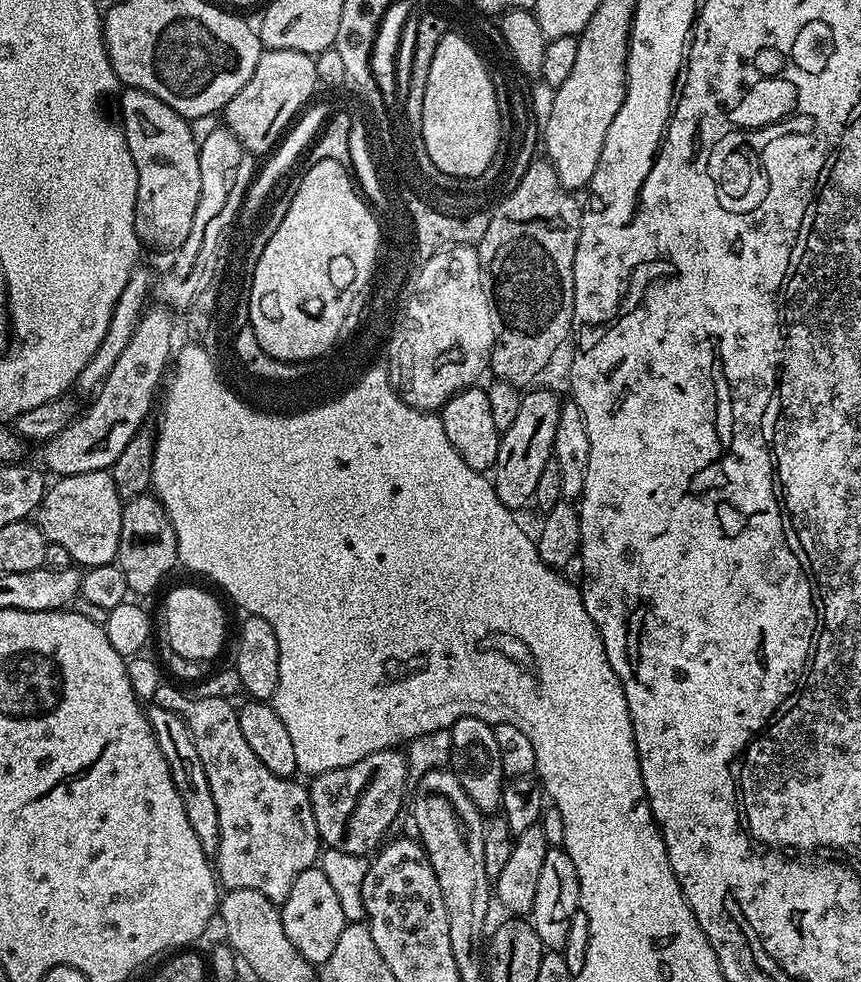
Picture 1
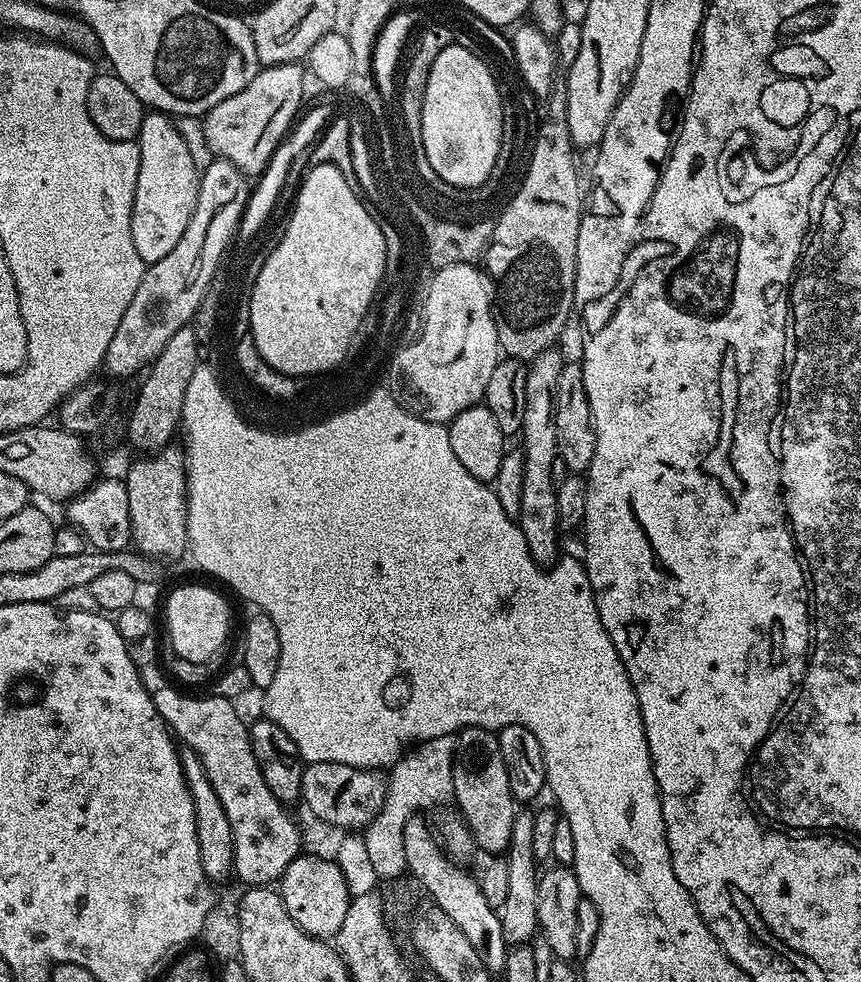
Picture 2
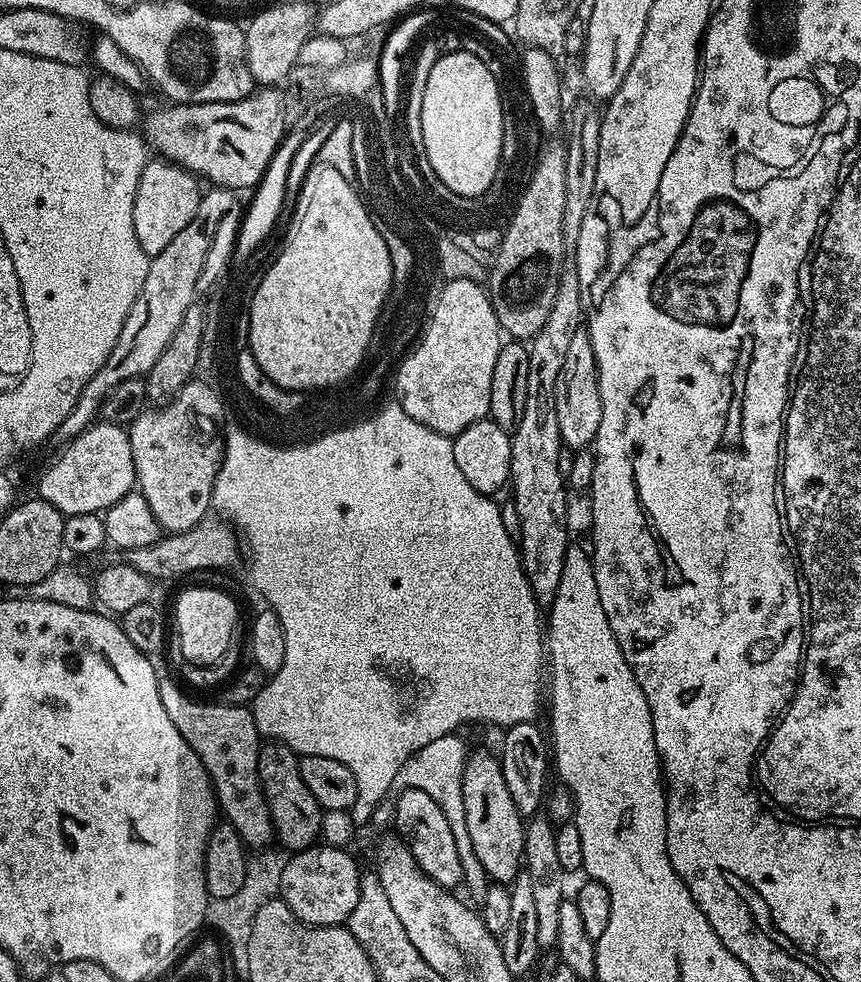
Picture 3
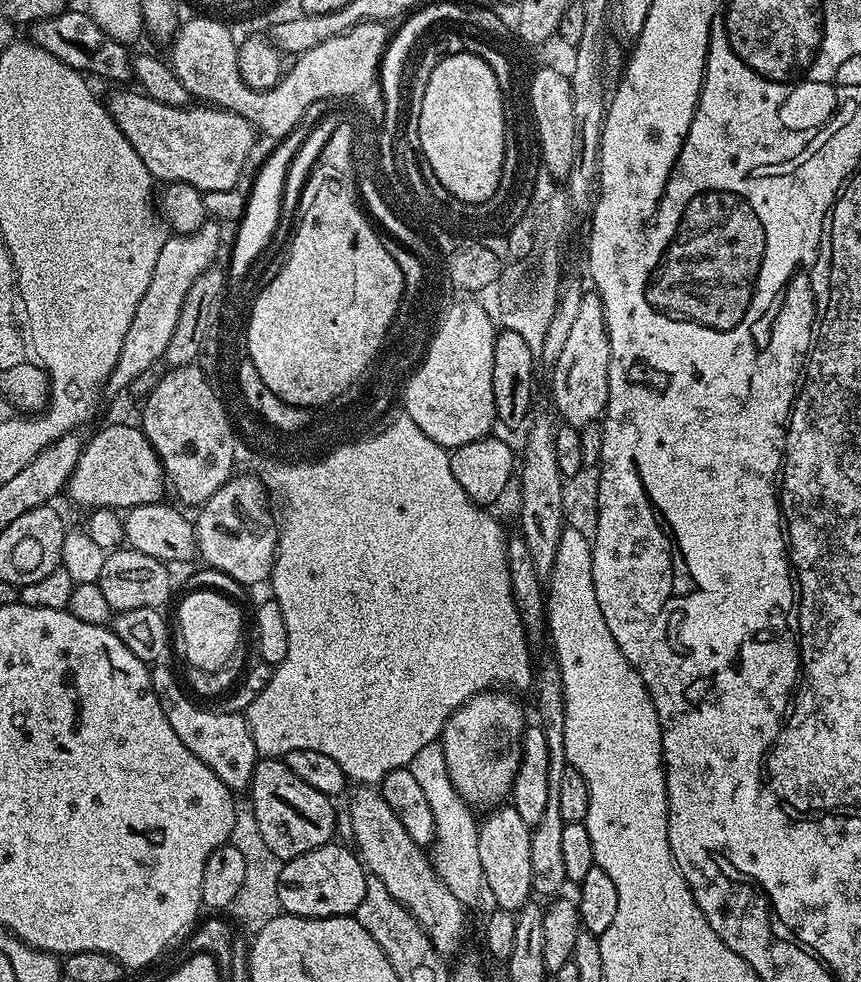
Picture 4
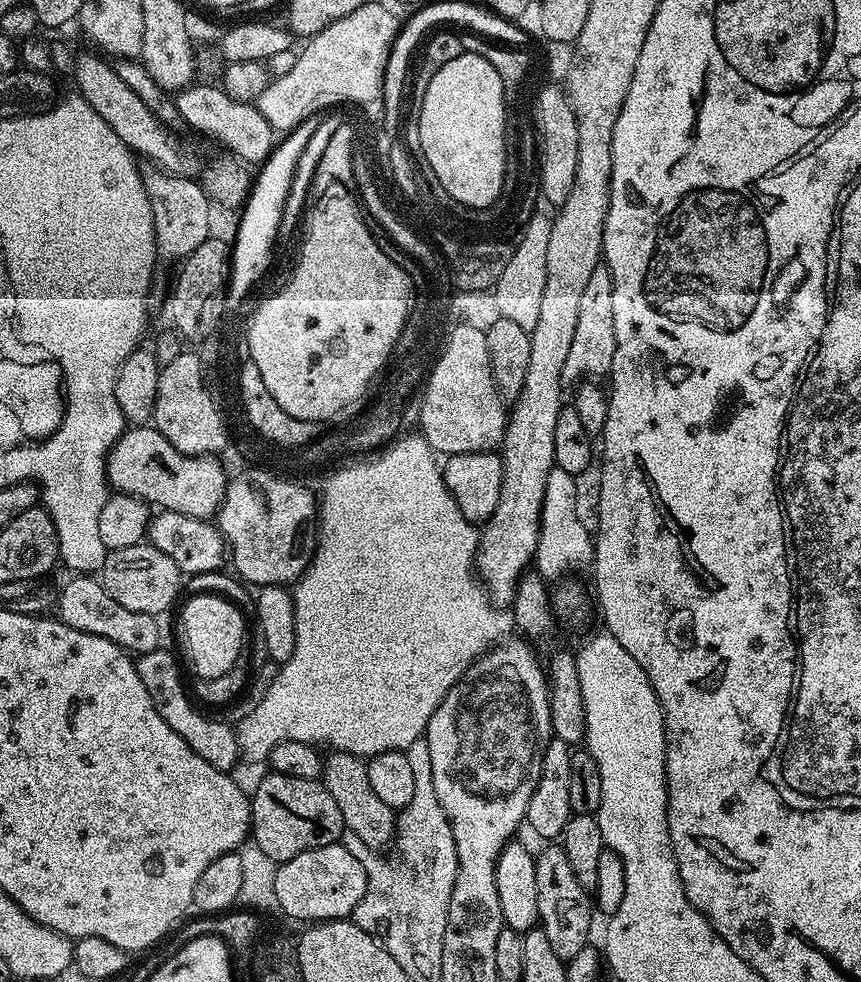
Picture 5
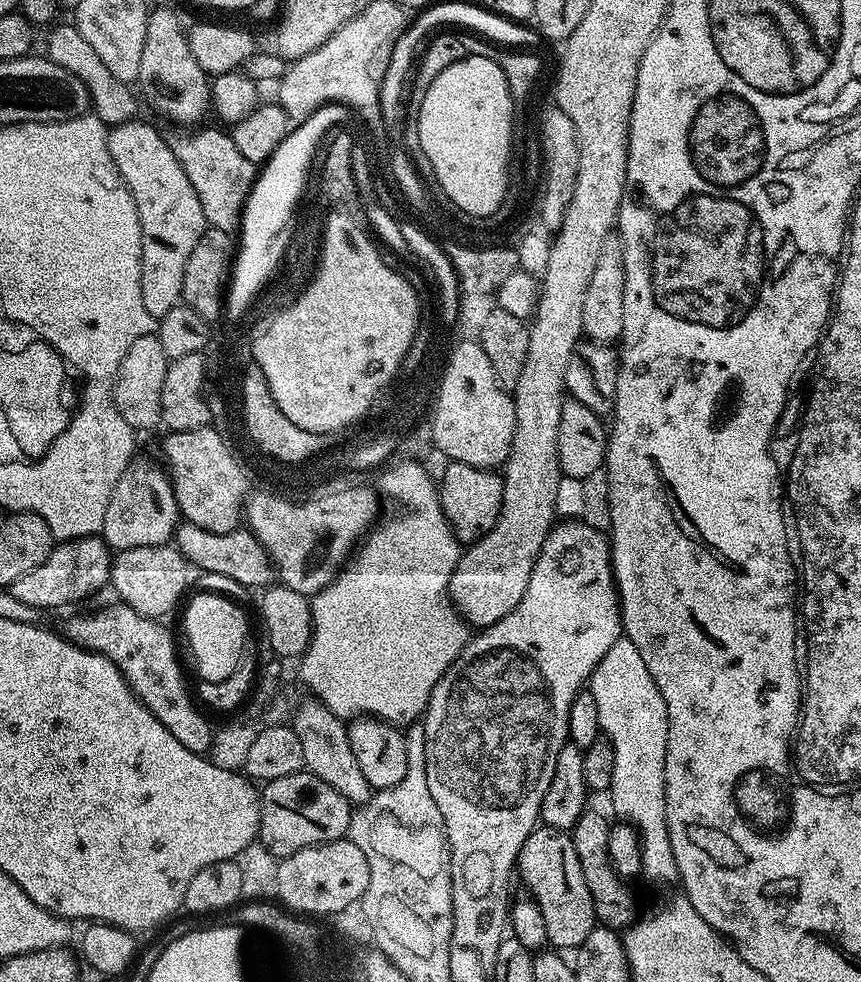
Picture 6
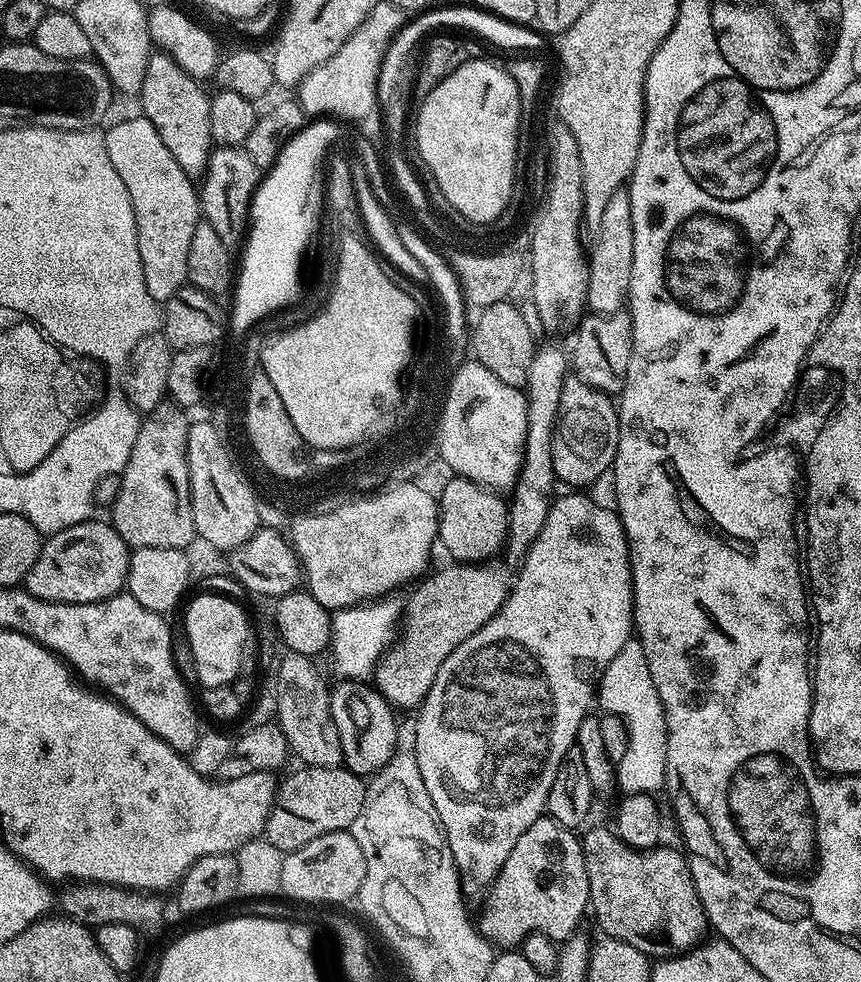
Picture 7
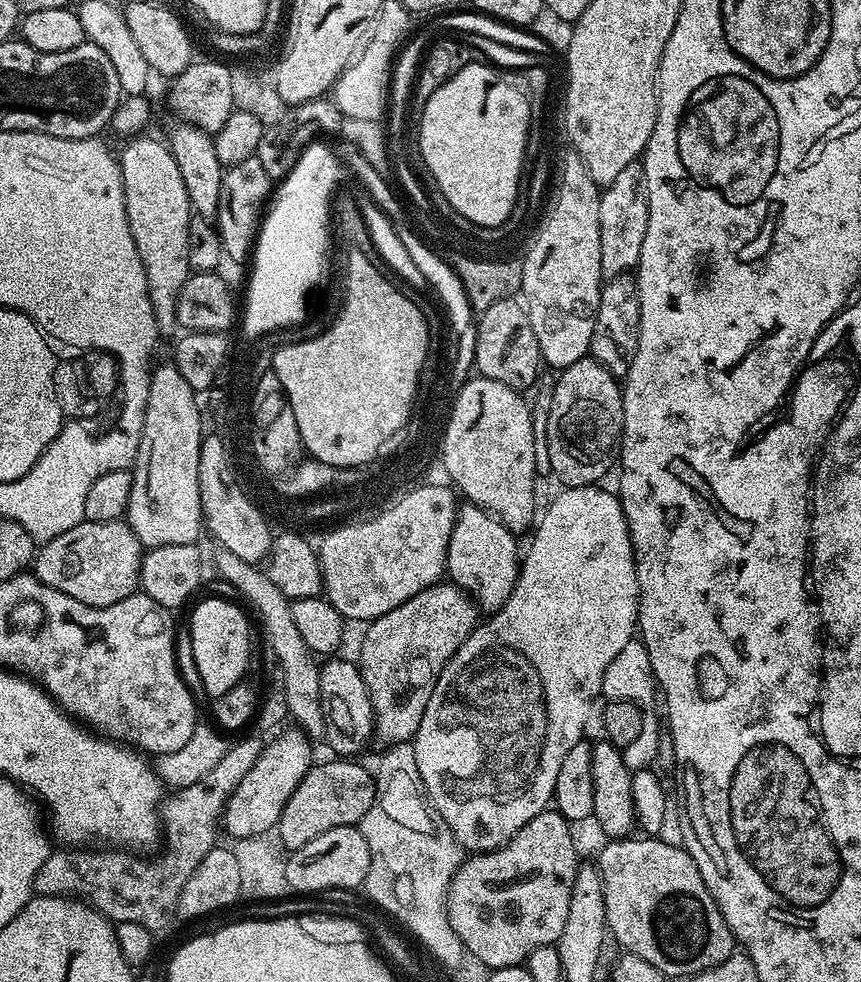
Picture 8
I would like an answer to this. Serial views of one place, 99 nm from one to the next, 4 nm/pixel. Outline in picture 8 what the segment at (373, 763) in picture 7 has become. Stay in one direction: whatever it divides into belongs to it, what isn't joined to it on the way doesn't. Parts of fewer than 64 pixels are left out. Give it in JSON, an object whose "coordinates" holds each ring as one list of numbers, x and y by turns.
{"coordinates":[[332,658,320,664,320,709,324,715,323,739,340,758,356,758,374,736,374,717,370,694,355,663]]}

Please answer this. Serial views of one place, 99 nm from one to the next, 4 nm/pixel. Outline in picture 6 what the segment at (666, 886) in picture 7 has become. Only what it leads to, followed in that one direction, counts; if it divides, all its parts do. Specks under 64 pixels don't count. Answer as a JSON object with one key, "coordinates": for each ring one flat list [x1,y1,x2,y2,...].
{"coordinates":[[587,809,579,816,578,822,570,830,574,850,578,854,578,862,582,866,582,878,586,878,586,886,590,890,592,905,596,911,596,919,605,928,624,930,633,923,636,912,636,900,627,883,620,879,620,875,612,869,612,863,606,850,606,838,610,827,600,813]]}

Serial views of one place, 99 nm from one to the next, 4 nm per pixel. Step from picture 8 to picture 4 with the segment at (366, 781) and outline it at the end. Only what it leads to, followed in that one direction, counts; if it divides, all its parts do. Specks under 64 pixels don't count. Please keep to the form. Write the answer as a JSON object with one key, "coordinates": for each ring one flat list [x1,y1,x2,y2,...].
{"coordinates":[[260,758,257,759,256,769,252,771,252,782,250,785,251,810,258,820,258,830,262,832,262,839,266,845,283,862,298,858,315,848,321,848,322,845,329,843,336,832,336,808,333,797,322,790,314,790,310,782,302,782,294,770,290,770,284,765,280,758]]}

